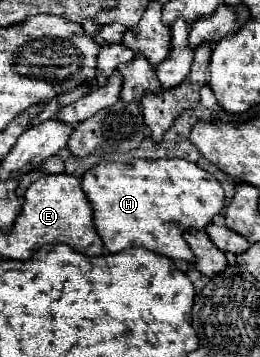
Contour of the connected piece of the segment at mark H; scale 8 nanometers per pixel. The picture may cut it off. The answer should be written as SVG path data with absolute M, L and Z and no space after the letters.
M133 159L129 163L101 161L83 173L81 187L93 205L95 229L111 253L119 253L127 247L143 247L157 255L165 255L169 259L185 259L189 263L193 263L195 257L185 243L183 233L189 229L205 229L211 223L213 215L221 213L225 203L221 183L211 173L183 159Z

